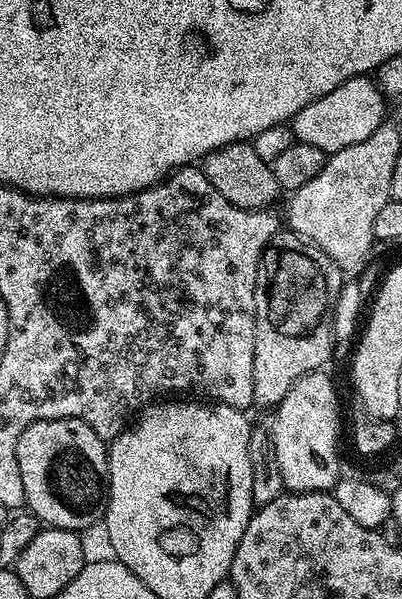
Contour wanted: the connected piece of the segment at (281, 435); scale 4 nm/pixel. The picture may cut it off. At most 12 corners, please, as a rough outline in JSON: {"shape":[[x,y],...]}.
{"shape":[[325,372],[304,374],[271,421],[286,491],[341,481],[341,410]]}

